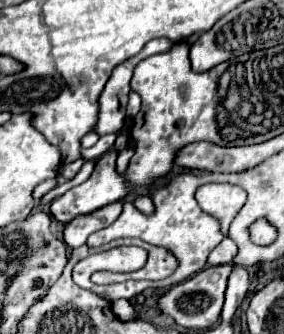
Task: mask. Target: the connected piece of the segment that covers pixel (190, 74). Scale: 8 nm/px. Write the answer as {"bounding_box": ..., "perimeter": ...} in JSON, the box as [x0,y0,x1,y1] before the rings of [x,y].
{"bounding_box":[49,42,230,248],"perimeter":[[[177,42],[171,46],[171,50],[163,54],[155,54],[143,62],[137,64],[131,88],[141,96],[141,110],[133,118],[133,126],[129,130],[129,136],[135,146],[135,154],[131,156],[127,170],[123,174],[117,172],[115,160],[119,156],[117,150],[105,152],[97,164],[93,174],[89,176],[87,182],[83,182],[77,188],[71,188],[63,196],[55,198],[49,206],[51,216],[61,222],[69,224],[77,216],[87,214],[87,218],[79,218],[79,222],[71,222],[71,226],[65,226],[65,242],[71,248],[83,246],[87,238],[101,230],[107,228],[111,222],[115,222],[123,210],[121,200],[125,200],[135,188],[151,188],[157,180],[165,178],[173,170],[173,160],[177,152],[191,144],[191,142],[213,142],[219,146],[227,146],[219,134],[219,124],[217,124],[217,106],[219,106],[219,79],[228,69],[230,63],[223,62],[209,72],[197,74],[191,70],[189,64],[189,44],[187,42]]]}

